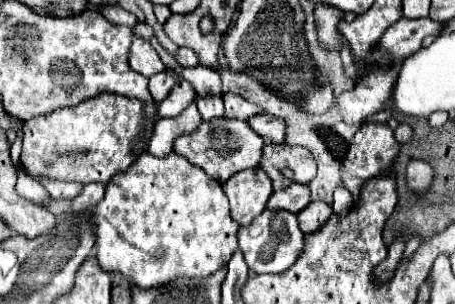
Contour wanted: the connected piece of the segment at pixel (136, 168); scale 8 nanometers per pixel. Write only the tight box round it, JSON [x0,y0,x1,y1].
[89,151,239,287]

